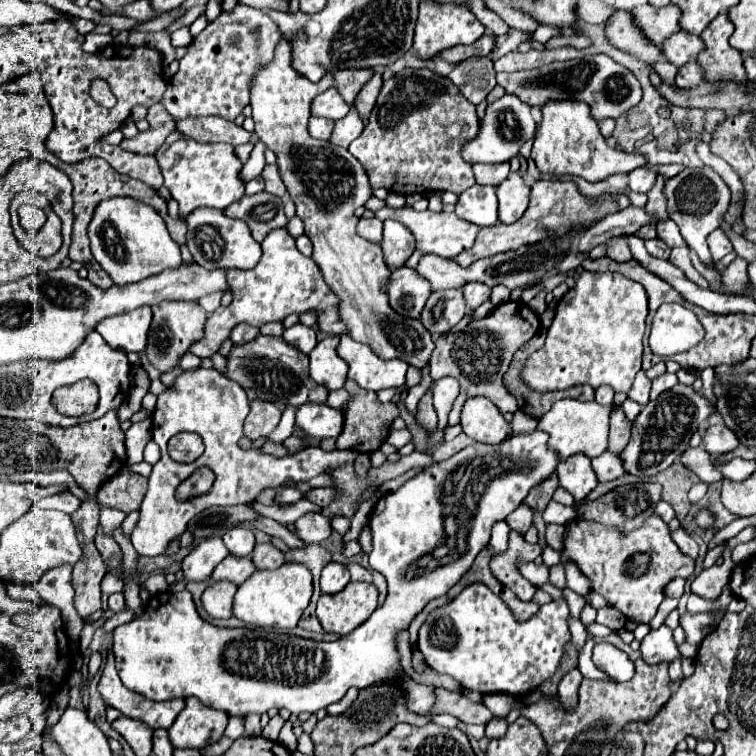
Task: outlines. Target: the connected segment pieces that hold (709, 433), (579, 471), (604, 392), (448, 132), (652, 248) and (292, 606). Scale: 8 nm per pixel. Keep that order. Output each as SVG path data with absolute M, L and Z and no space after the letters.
M718 422L718 424L706 426L706 430L702 434L702 444L708 454L718 456L718 454L734 450L738 446L738 438L736 438L736 434L732 434L732 430L728 430L724 424Z
M578 454L558 464L560 486L574 496L576 502L582 502L596 488L596 474L590 466L590 458Z
M598 386L596 388L596 402L602 406L612 406L612 398L614 398L614 390L610 386Z
M404 68L384 82L364 132L348 150L364 166L372 190L386 188L396 194L448 190L462 194L474 184L474 174L472 166L464 162L460 146L476 134L476 108L448 78L426 68Z
M660 238L648 240L648 242L646 242L646 250L648 250L652 256L656 256L656 258L668 258L668 256L670 256L670 248L668 248Z
M282 564L274 572L256 570L234 596L234 616L260 628L294 628L312 596L312 574L304 564Z

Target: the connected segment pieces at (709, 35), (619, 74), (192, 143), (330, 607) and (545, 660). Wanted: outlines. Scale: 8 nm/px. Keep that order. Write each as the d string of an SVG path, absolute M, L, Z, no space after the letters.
M720 14L700 34L704 50L698 54L696 60L702 66L704 78L708 82L748 82L740 52L728 44L732 32L734 24L728 20L726 14Z
M604 54L586 56L582 60L552 62L548 66L540 66L534 70L520 70L512 74L502 72L496 74L496 82L506 90L506 94L516 94L528 106L544 106L550 100L586 102L592 110L592 118L596 120L618 118L626 114L630 108L634 108L642 98L642 90L634 74Z
M172 132L156 152L156 160L164 176L164 186L180 204L182 218L186 218L194 208L226 208L244 196L244 182L238 178L242 162L234 156L234 148L228 144L202 144L184 134Z
M348 582L348 586L338 594L322 594L316 614L326 632L346 636L366 622L376 606L378 590L374 584Z
M476 582L466 586L454 600L432 610L426 616L424 624L418 630L418 650L424 654L424 660L432 670L452 676L466 690L480 694L504 692L512 696L524 696L530 690L536 690L546 678L556 672L564 654L564 646L570 640L568 616L570 612L566 600L560 598L540 606L540 612L534 618L520 624L514 620L508 606L496 594L492 594L490 588L486 588L482 582Z

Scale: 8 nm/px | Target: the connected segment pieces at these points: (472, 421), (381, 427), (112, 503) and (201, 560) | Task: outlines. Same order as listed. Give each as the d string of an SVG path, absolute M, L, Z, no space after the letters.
M470 398L462 410L462 430L476 442L500 444L512 434L502 412L488 398Z
M352 380L346 382L346 390L352 394L352 400L344 406L344 430L338 436L338 448L340 450L354 450L354 452L374 452L382 446L390 432L390 424L396 418L396 406L392 402L382 404L374 392L362 390Z
M124 468L114 478L110 478L100 486L98 500L108 508L116 508L124 514L130 514L132 510L140 508L146 490L148 490L148 480Z
M212 536L212 538L200 540L190 550L190 554L182 560L184 580L190 582L190 580L206 580L206 578L210 578L212 570L226 556L228 556L228 548L224 546L220 536Z

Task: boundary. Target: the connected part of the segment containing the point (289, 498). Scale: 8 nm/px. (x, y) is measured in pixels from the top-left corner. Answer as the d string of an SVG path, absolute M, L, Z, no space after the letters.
M294 486L286 488L282 493L275 496L276 502L278 502L280 505L292 504L303 498L303 493Z

